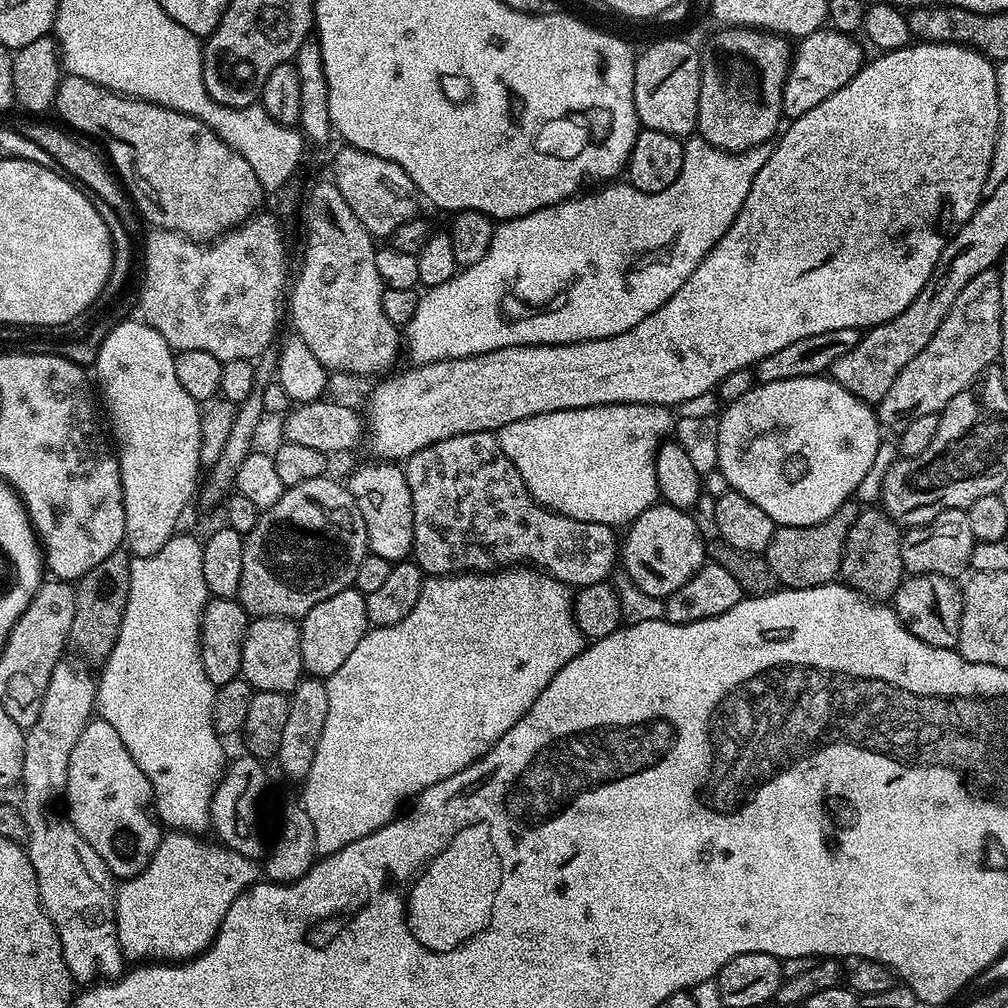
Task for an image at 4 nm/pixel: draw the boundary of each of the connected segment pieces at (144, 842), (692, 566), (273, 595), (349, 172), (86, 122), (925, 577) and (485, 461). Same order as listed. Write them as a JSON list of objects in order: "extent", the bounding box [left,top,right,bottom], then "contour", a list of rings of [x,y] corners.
[{"extent":[66,718,162,877],"contour":[[[99,718],[89,720],[82,738],[74,745],[74,754],[70,754],[66,815],[78,834],[94,846],[113,877],[138,875],[160,844],[162,828],[150,811],[151,800],[150,782],[138,770],[138,762],[130,758],[130,750],[126,750],[114,726]]]},{"extent":[622,502,706,598],"contour":[[[657,502],[627,525],[628,533],[622,536],[622,568],[638,590],[661,598],[669,596],[690,582],[706,563],[706,540],[700,537],[692,515],[691,511]]]},{"extent":[238,475,369,618],"contour":[[[322,475],[318,478],[310,478],[310,482],[301,482],[300,485],[293,488],[285,488],[282,498],[278,498],[278,502],[274,502],[274,506],[263,509],[258,522],[254,526],[254,530],[250,530],[244,536],[242,582],[240,583],[240,595],[238,599],[249,617],[287,616],[289,618],[302,618],[310,610],[314,610],[314,606],[318,606],[318,602],[326,602],[326,598],[330,598],[342,590],[353,587],[355,574],[358,573],[358,566],[362,564],[364,556],[369,553],[368,539],[366,538],[366,522],[362,522],[362,510],[358,510],[356,500],[348,493],[347,487],[341,481],[339,484],[336,480],[328,479],[327,475]]]},{"extent":[331,147,418,238],"contour":[[[341,147],[341,152],[332,160],[331,179],[338,186],[342,198],[354,210],[354,218],[366,226],[373,238],[391,237],[404,222],[417,219],[416,200],[418,193],[414,182],[410,182],[410,174],[402,170],[394,162],[386,158],[378,158],[374,154],[366,154],[366,150]]]},{"extent":[54,74,266,242],"contour":[[[71,74],[65,75],[57,86],[54,112],[65,120],[63,123],[69,129],[104,143],[103,151],[116,176],[127,189],[139,215],[144,220],[148,219],[153,229],[165,228],[171,232],[181,232],[191,240],[211,242],[257,215],[259,208],[256,207],[266,199],[264,188],[258,182],[258,174],[254,174],[250,162],[226,146],[226,142],[222,142],[222,138],[218,138],[218,134],[214,134],[214,130],[210,130],[210,126],[203,124],[197,116],[151,104],[148,100],[137,100],[135,96],[122,96]]]},{"extent":[894,574,964,649],"contour":[[[942,574],[905,575],[896,587],[894,607],[896,616],[926,646],[955,649],[960,643],[962,630],[962,602],[964,594],[961,585],[951,576]]]},{"extent":[403,432,618,589],"contour":[[[475,432],[474,434],[458,434],[454,438],[446,438],[442,442],[434,442],[414,455],[408,457],[403,465],[406,486],[410,486],[410,502],[414,506],[414,542],[412,543],[412,556],[421,572],[428,576],[458,576],[462,572],[477,574],[491,574],[513,566],[528,565],[543,570],[553,576],[558,582],[567,584],[573,589],[585,588],[591,584],[605,583],[618,568],[618,532],[611,523],[595,520],[594,522],[578,522],[569,516],[557,512],[550,512],[543,508],[538,501],[528,494],[528,487],[518,474],[516,464],[502,450],[499,439],[491,432]]]}]

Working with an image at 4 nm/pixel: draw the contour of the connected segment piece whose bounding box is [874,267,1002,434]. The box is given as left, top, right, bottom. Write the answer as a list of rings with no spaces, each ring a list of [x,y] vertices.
[[[995,267],[982,270],[982,274],[978,274],[966,286],[966,290],[962,290],[962,294],[958,294],[958,298],[954,298],[954,306],[950,306],[950,314],[946,314],[946,318],[942,322],[942,326],[938,326],[938,330],[934,334],[934,338],[930,338],[930,342],[926,342],[926,347],[918,353],[915,358],[910,358],[910,362],[906,362],[906,366],[902,370],[902,374],[898,374],[898,378],[894,378],[894,382],[890,385],[890,390],[886,390],[886,398],[882,398],[880,403],[875,405],[874,411],[876,418],[880,422],[881,429],[892,431],[892,434],[899,434],[902,430],[906,430],[906,426],[910,426],[910,422],[914,422],[914,418],[922,418],[922,414],[939,414],[944,411],[944,407],[950,402],[950,398],[954,398],[954,394],[962,394],[962,390],[969,388],[973,382],[977,380],[984,371],[993,367],[1000,358],[1000,343],[1002,342],[1002,290],[1000,289],[1000,274]]]

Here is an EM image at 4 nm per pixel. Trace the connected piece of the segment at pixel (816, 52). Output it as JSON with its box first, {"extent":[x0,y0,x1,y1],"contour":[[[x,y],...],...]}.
{"extent":[782,26,866,118],"contour":[[[825,26],[814,30],[814,34],[799,37],[797,46],[790,56],[788,77],[784,79],[784,93],[782,94],[782,106],[784,116],[795,118],[806,114],[806,110],[814,110],[818,102],[826,102],[830,94],[842,90],[854,74],[865,63],[866,55],[860,49],[861,41],[846,33],[837,32],[831,26]]]}

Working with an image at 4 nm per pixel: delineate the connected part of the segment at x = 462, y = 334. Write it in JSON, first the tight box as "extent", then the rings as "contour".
{"extent":[406,134,773,365],"contour":[[[693,134],[684,140],[682,174],[678,174],[678,178],[658,194],[639,192],[633,184],[627,182],[612,182],[587,194],[577,194],[561,204],[546,206],[542,210],[534,210],[513,220],[499,221],[496,224],[494,238],[490,242],[490,250],[486,250],[486,258],[482,258],[482,262],[474,262],[474,266],[459,269],[456,275],[450,278],[450,282],[442,282],[442,286],[427,289],[420,296],[418,310],[414,310],[414,316],[406,325],[406,356],[408,352],[409,358],[412,359],[409,361],[413,365],[433,364],[439,360],[461,360],[467,356],[486,354],[490,350],[502,350],[506,346],[577,344],[587,340],[610,338],[614,334],[626,334],[626,330],[638,326],[642,318],[654,314],[654,310],[658,310],[666,301],[674,298],[674,294],[682,290],[682,282],[686,282],[686,278],[690,278],[690,274],[698,270],[702,258],[706,258],[706,254],[710,254],[710,250],[719,242],[722,234],[730,230],[738,210],[742,210],[742,202],[746,202],[746,194],[750,194],[750,186],[758,170],[766,166],[772,150],[773,145],[767,143],[759,144],[745,152],[724,152],[721,148],[715,148],[710,142],[706,142],[703,136]]]}

